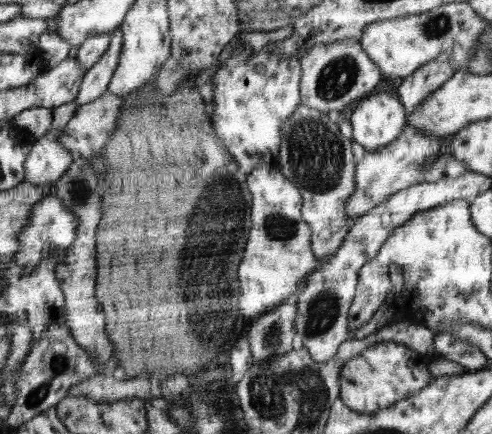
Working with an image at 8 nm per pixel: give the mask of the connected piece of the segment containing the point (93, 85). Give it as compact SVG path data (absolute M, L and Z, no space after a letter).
M121 25L111 33L111 38L112 43L110 43L104 57L86 71L83 77L77 99L74 101L77 107L97 100L98 97L109 91L110 80L113 79L113 73L117 71L117 65L120 63L121 47L124 40Z

